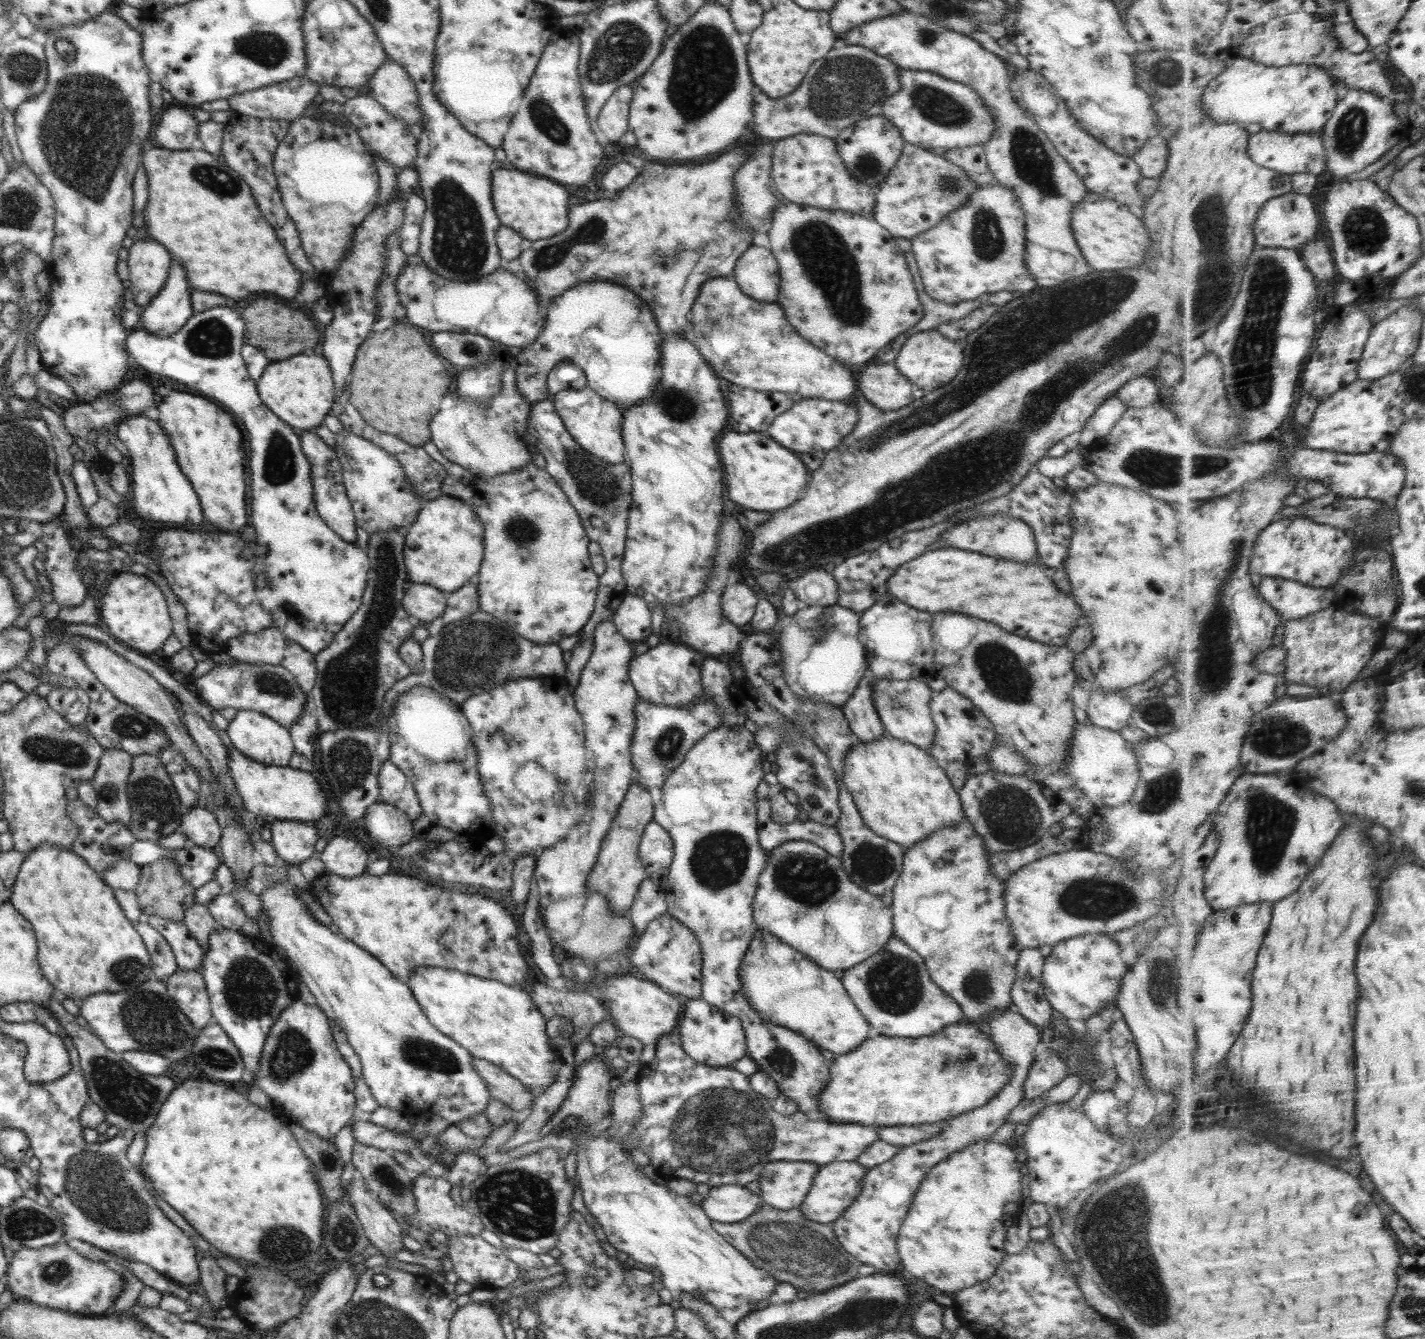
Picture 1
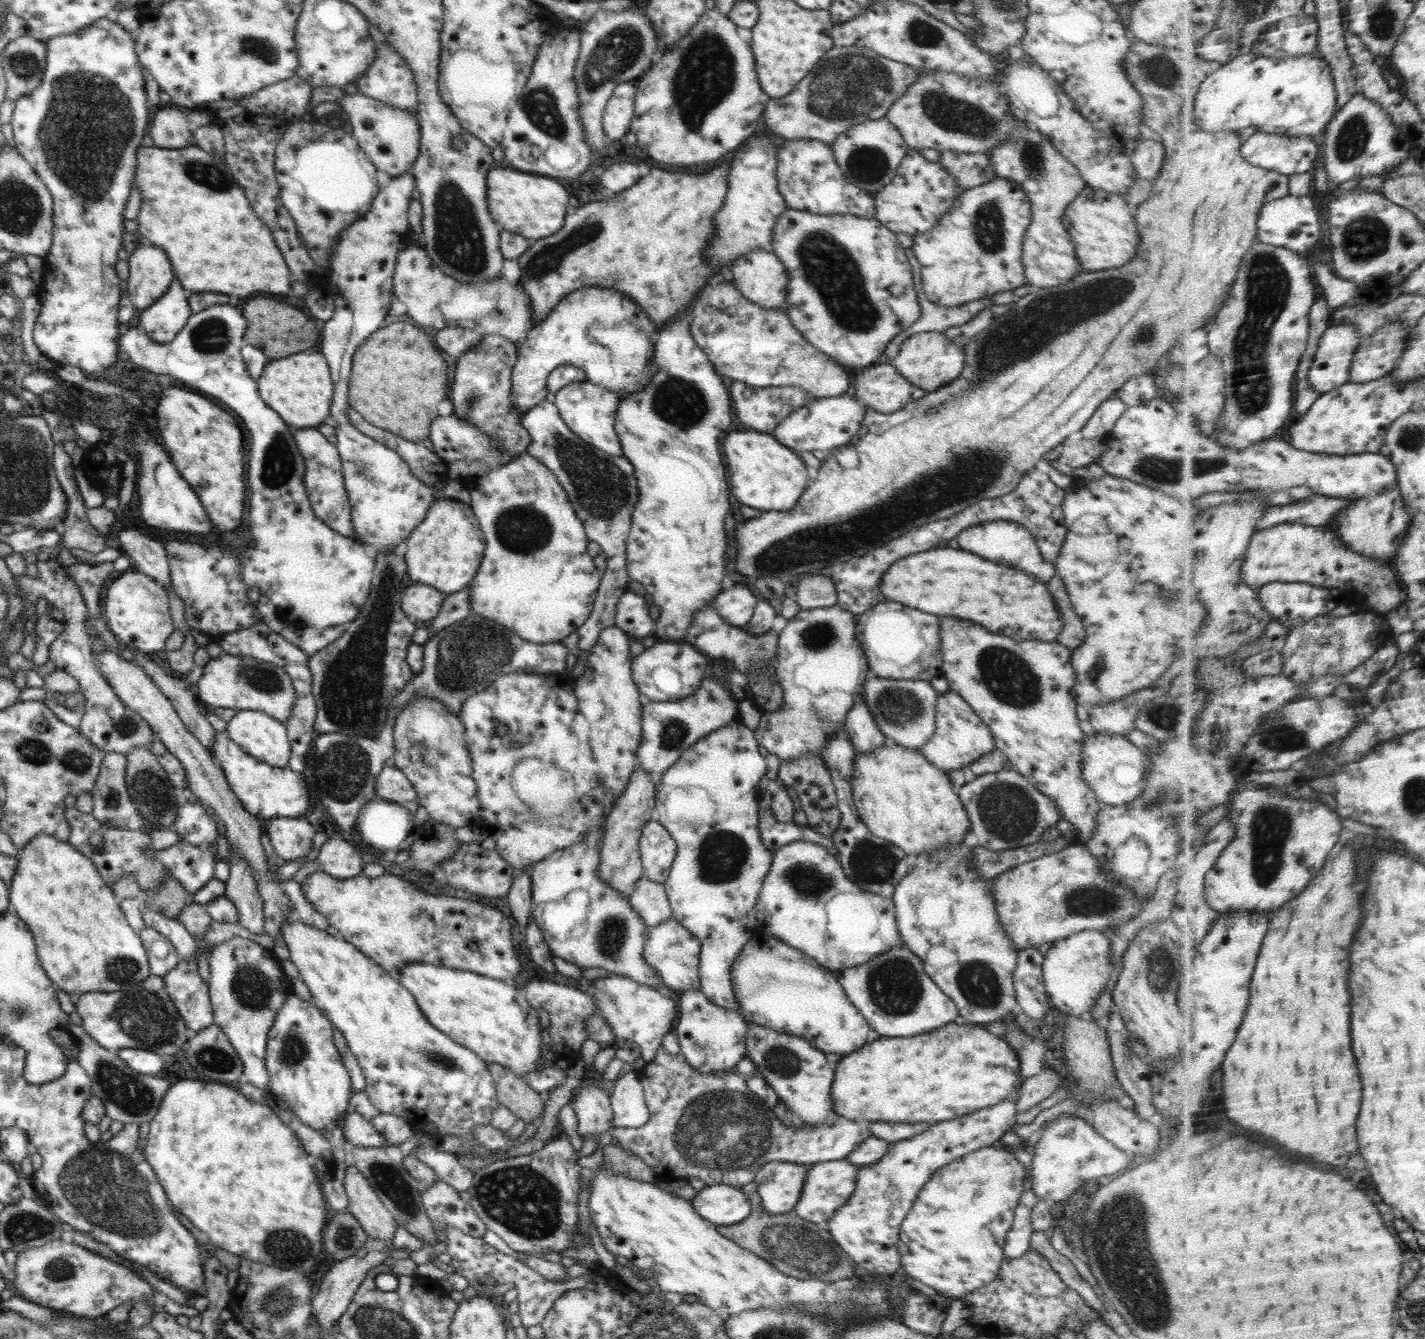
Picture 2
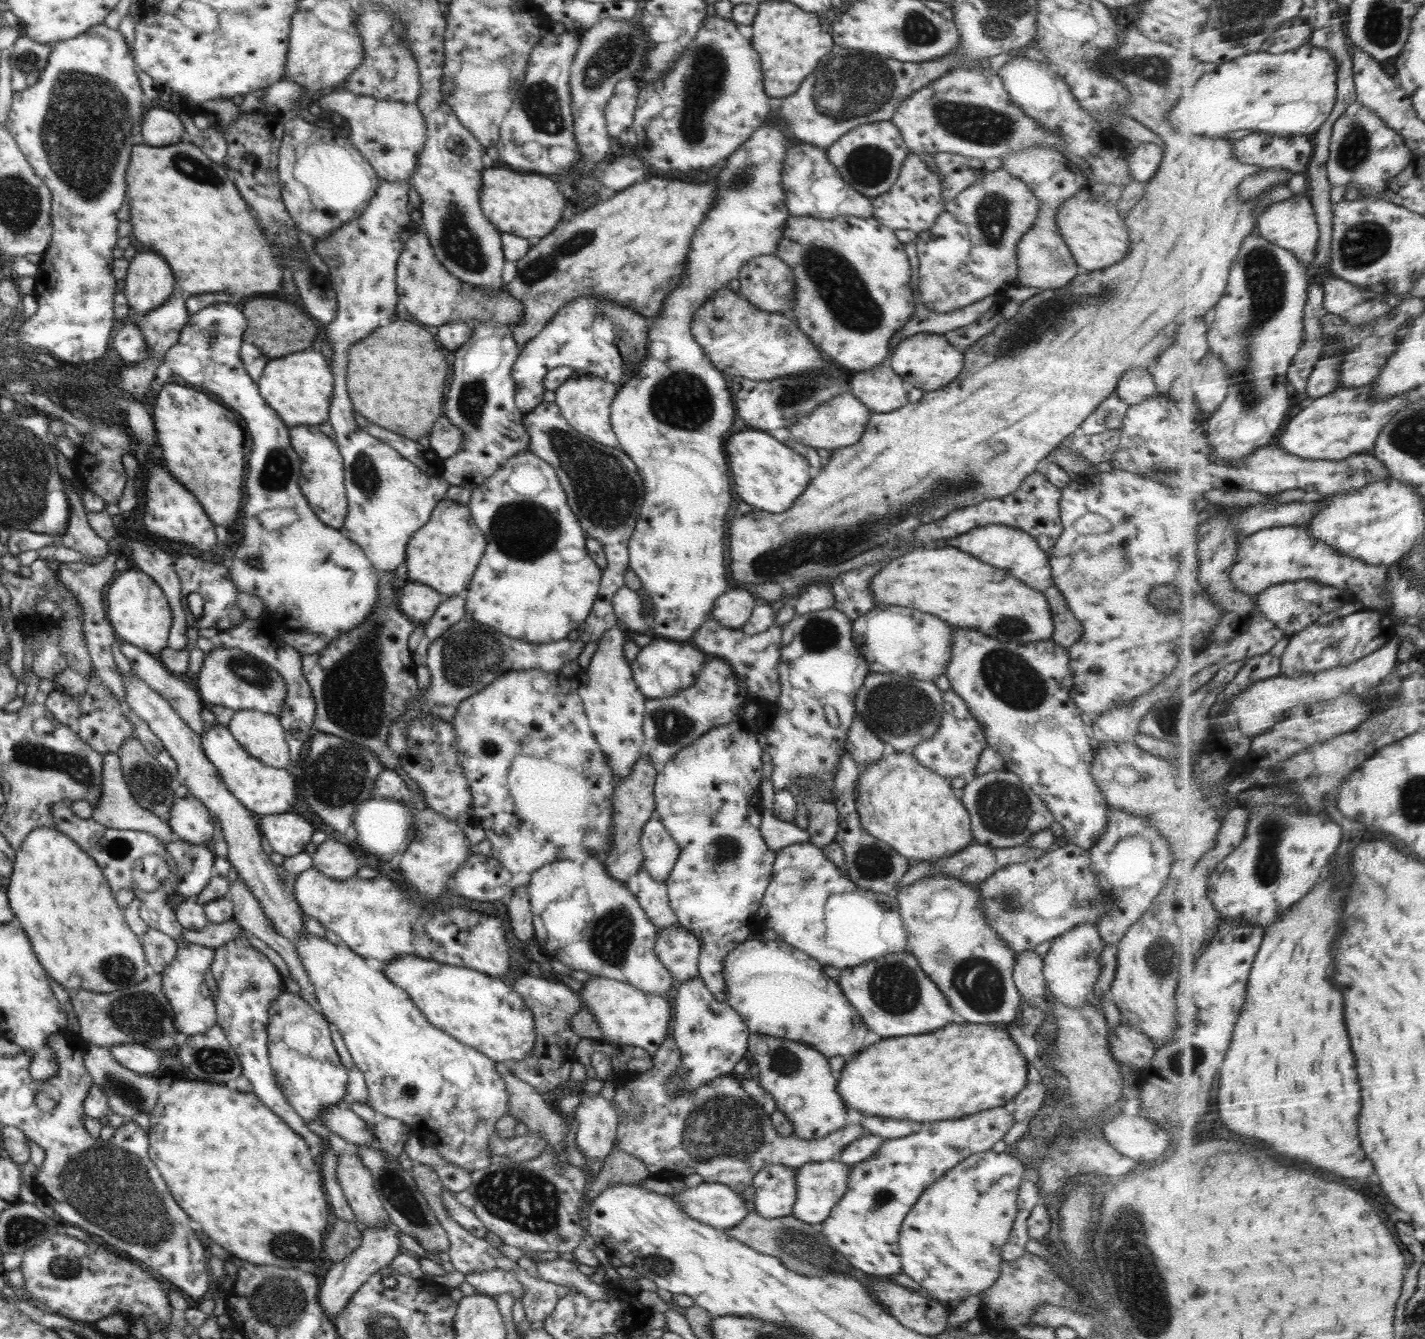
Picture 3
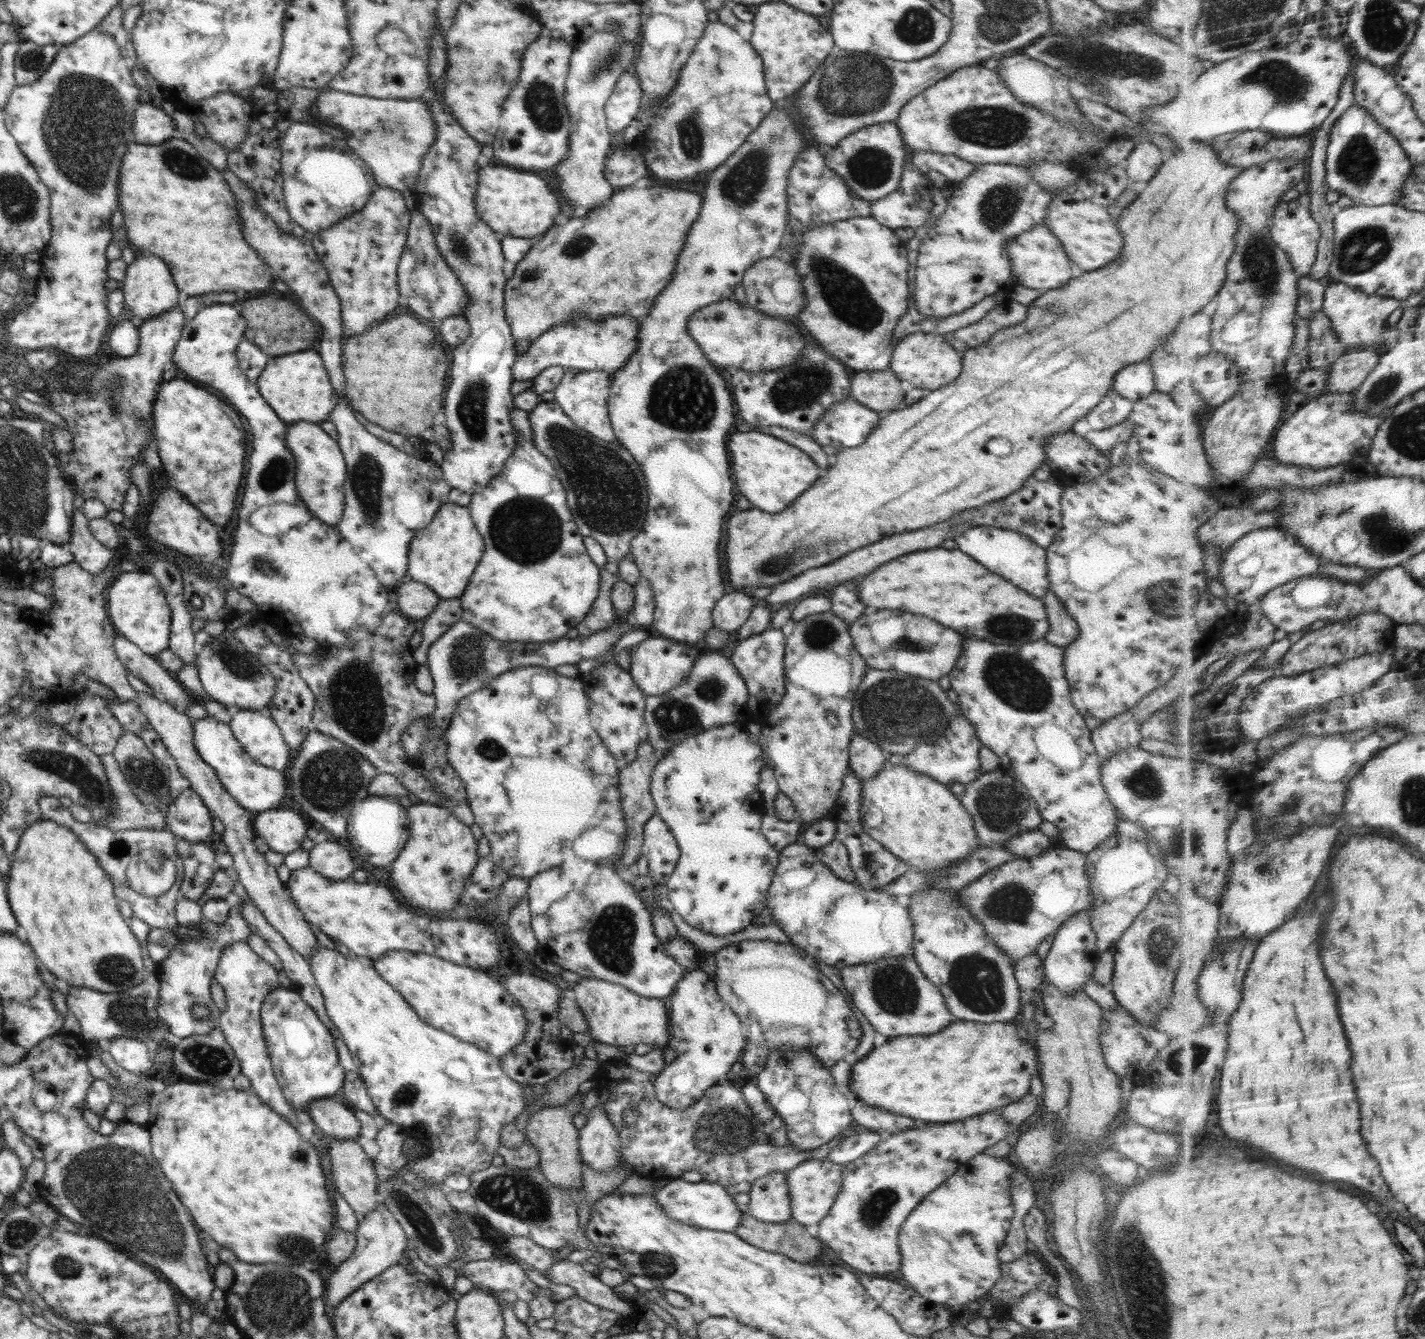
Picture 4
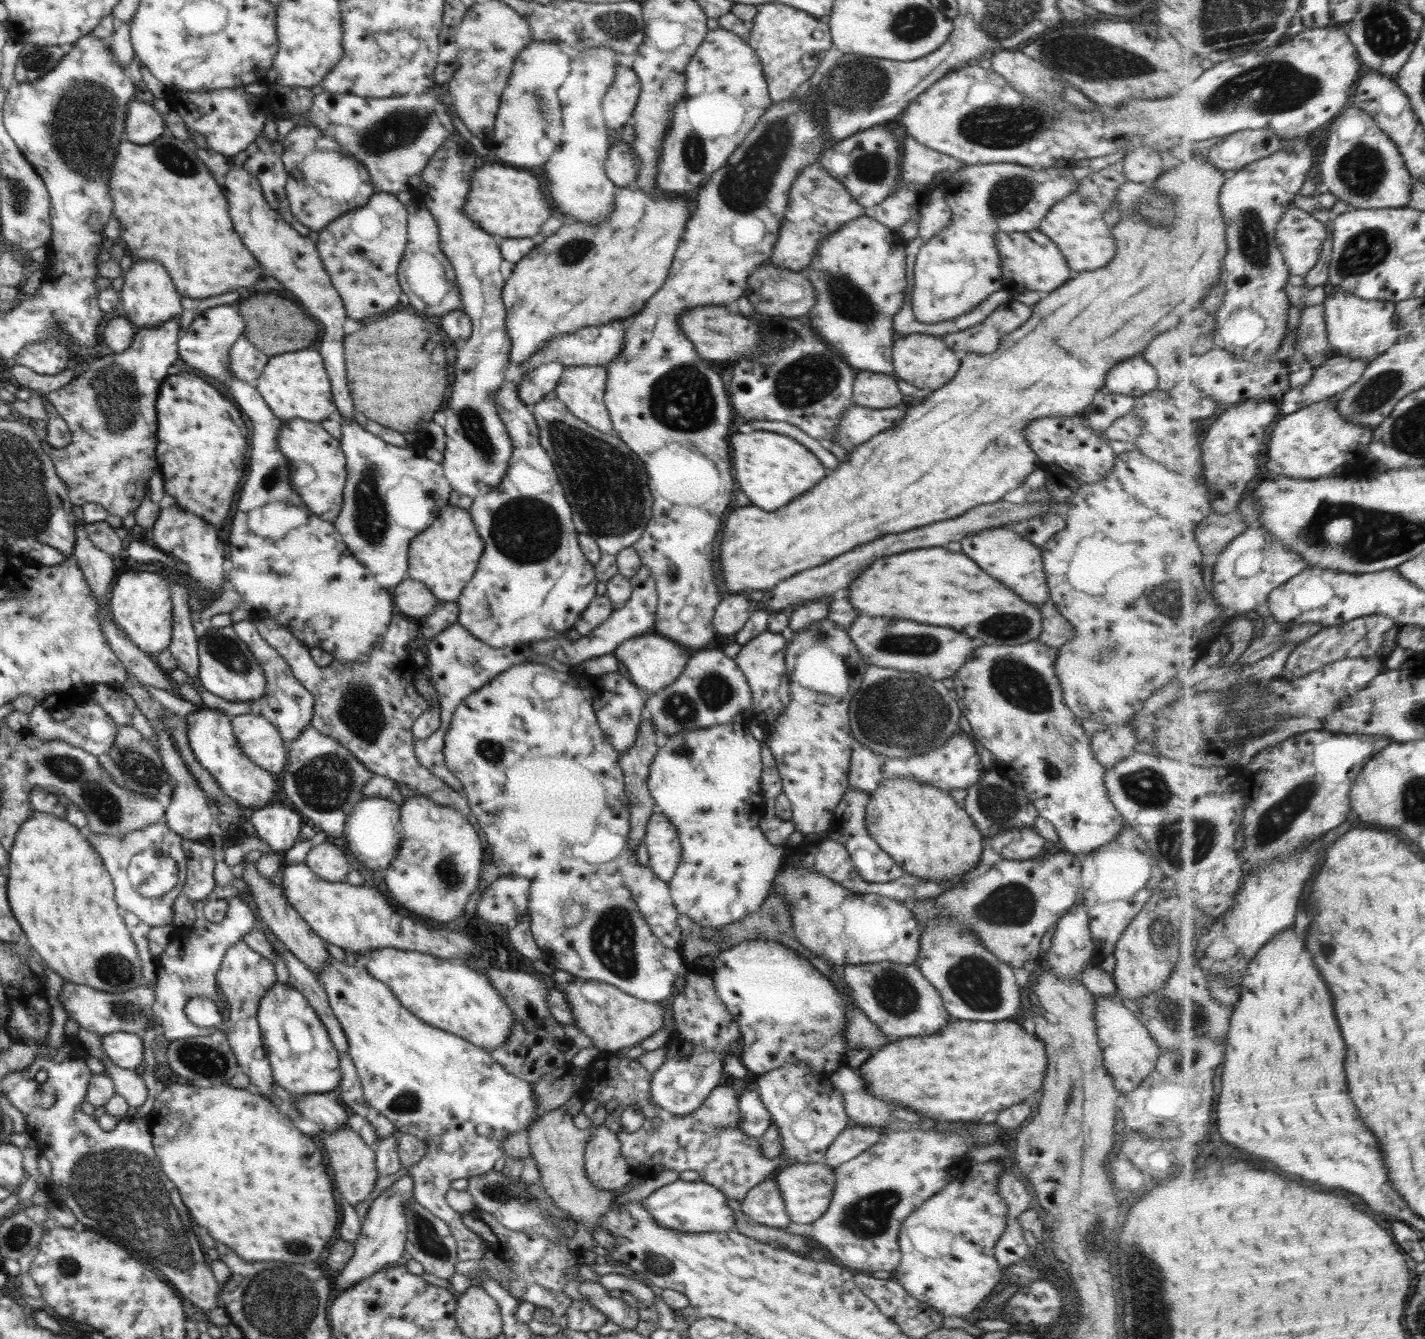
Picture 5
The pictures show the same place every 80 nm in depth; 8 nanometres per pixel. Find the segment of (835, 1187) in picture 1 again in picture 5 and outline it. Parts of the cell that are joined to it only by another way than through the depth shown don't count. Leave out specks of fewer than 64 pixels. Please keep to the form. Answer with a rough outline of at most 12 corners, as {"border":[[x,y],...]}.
{"border":[[790,1164],[775,1180],[790,1220],[812,1224],[826,1212],[834,1167]]}

